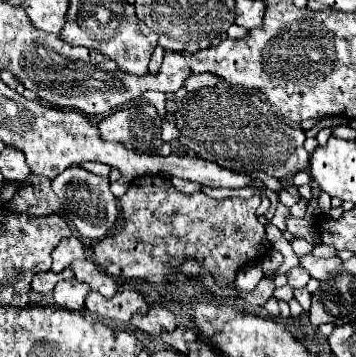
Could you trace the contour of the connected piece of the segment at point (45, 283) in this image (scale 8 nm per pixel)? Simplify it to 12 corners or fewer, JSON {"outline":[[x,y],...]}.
{"outline":[[72,269],[42,271],[32,279],[32,289],[50,293],[58,281],[72,279]]}

